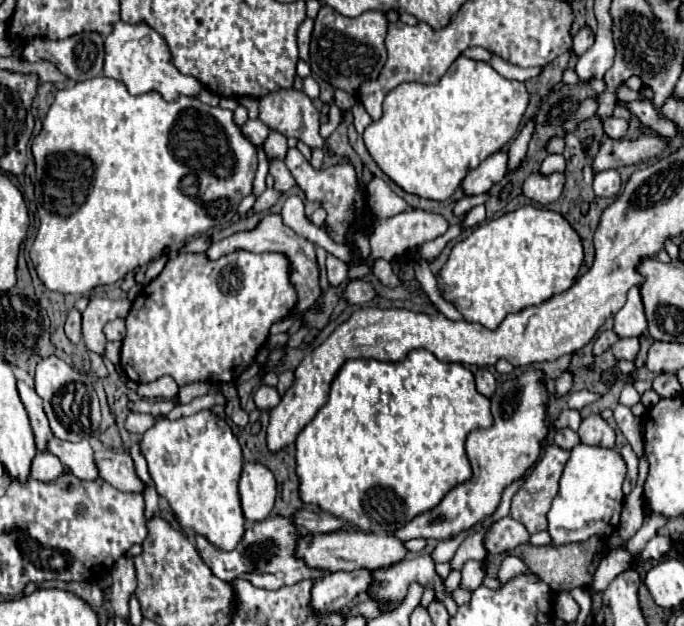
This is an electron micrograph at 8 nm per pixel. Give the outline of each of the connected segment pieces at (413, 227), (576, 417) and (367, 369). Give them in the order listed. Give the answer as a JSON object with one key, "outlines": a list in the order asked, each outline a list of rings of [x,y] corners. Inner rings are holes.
{"outlines":[[[[407,210],[407,212],[401,212],[393,218],[377,220],[369,230],[369,234],[371,234],[371,254],[365,258],[365,264],[369,268],[373,268],[375,260],[379,260],[379,258],[393,260],[397,256],[403,256],[403,252],[407,252],[409,248],[421,246],[429,240],[435,240],[437,236],[445,234],[445,230],[447,230],[447,220],[441,214],[433,214],[433,212],[425,212],[425,210]]],[[[565,409],[553,422],[557,428],[571,428],[577,431],[581,424],[581,417],[577,410]]],[[[411,350],[407,354],[407,358],[401,362],[381,362],[381,360],[373,360],[373,358],[347,360],[343,364],[343,368],[339,370],[337,378],[333,380],[327,404],[317,412],[317,416],[297,436],[297,476],[301,482],[301,500],[305,504],[319,506],[321,510],[325,510],[337,518],[343,518],[345,522],[355,524],[363,532],[391,534],[391,532],[403,528],[415,516],[423,514],[427,510],[433,510],[453,486],[471,480],[473,472],[471,472],[471,464],[465,454],[465,438],[469,432],[473,432],[477,428],[489,428],[491,424],[493,424],[493,416],[489,410],[489,398],[485,398],[477,392],[475,378],[463,364],[439,362],[427,350]]]]}

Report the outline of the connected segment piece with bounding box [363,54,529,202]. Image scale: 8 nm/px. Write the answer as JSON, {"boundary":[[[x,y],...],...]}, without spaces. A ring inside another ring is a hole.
{"boundary":[[[459,56],[439,84],[403,82],[393,88],[383,102],[383,118],[365,128],[363,140],[377,166],[405,192],[429,200],[447,200],[459,188],[461,176],[477,168],[487,156],[499,152],[519,130],[521,118],[529,104],[523,82],[507,80],[491,64]]]}

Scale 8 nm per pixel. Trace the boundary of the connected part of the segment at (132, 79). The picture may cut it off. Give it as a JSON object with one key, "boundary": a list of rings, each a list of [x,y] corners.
{"boundary":[[[117,22],[113,32],[105,38],[105,68],[107,78],[115,78],[127,86],[131,94],[147,94],[157,92],[165,102],[173,102],[179,96],[197,96],[203,88],[199,80],[193,76],[181,74],[169,60],[169,48],[165,40],[153,32],[149,26],[133,26],[125,22]]]}

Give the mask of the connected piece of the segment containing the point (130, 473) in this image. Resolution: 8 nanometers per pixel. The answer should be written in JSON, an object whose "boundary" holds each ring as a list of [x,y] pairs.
{"boundary":[[[99,450],[95,452],[97,456],[97,466],[99,466],[99,476],[115,486],[121,492],[139,492],[143,494],[145,484],[143,480],[135,474],[135,462],[129,452],[123,450]]]}

